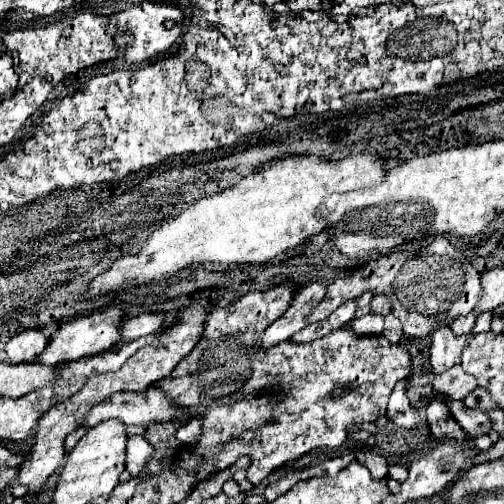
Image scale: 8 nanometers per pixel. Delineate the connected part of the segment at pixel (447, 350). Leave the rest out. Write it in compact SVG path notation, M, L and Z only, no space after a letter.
M441 324L431 336L431 368L435 374L443 374L447 368L455 366L467 346L465 336L455 336L449 326Z

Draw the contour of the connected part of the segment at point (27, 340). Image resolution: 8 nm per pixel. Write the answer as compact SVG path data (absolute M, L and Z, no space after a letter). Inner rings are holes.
M23 330L7 342L5 352L11 364L35 362L35 358L43 352L45 346L47 346L47 340L41 334L41 330Z

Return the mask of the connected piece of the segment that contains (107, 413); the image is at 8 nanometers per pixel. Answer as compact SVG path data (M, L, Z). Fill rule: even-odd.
M151 386L143 392L115 392L115 396L91 408L83 424L91 428L105 420L119 420L125 426L145 426L155 420L179 420L179 416L187 416L187 408L175 408L161 388Z

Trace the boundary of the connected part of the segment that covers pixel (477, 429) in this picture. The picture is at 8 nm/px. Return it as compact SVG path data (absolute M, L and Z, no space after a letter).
M445 398L445 404L447 404L451 416L455 418L455 422L469 436L481 436L481 434L487 434L491 430L491 422L489 422L489 418L487 418L487 414L483 410L467 408L463 402L451 400L451 398Z

